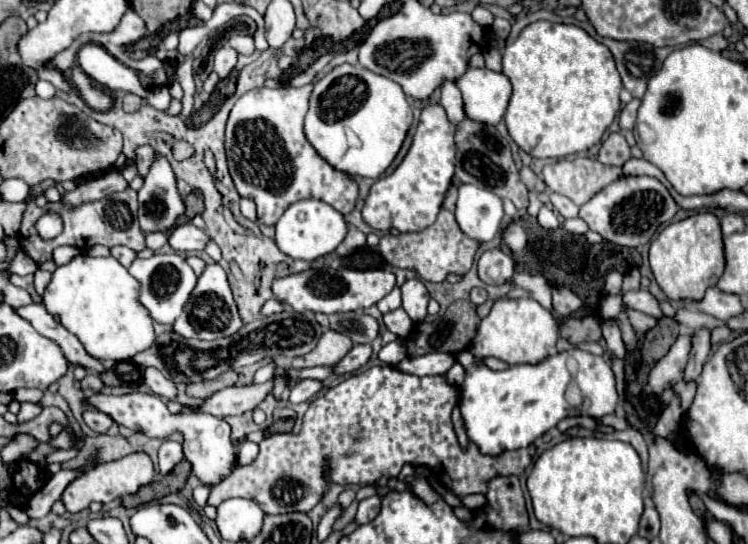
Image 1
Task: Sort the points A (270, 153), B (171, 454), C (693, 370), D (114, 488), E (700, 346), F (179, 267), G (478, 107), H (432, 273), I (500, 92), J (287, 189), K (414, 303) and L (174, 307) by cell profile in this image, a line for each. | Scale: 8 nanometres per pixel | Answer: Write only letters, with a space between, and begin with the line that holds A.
A J
B
C E
D
F L
G I
H
K

